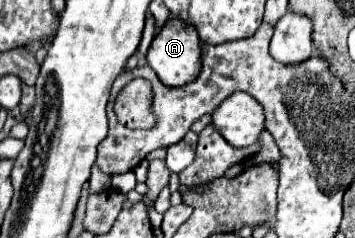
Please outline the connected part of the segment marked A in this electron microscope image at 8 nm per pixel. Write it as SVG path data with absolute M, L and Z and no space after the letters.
M178 17L168 19L164 27L154 35L152 45L146 53L146 61L164 85L186 85L194 81L194 77L200 73L200 39L196 29L192 29L188 23L182 27L182 21Z

